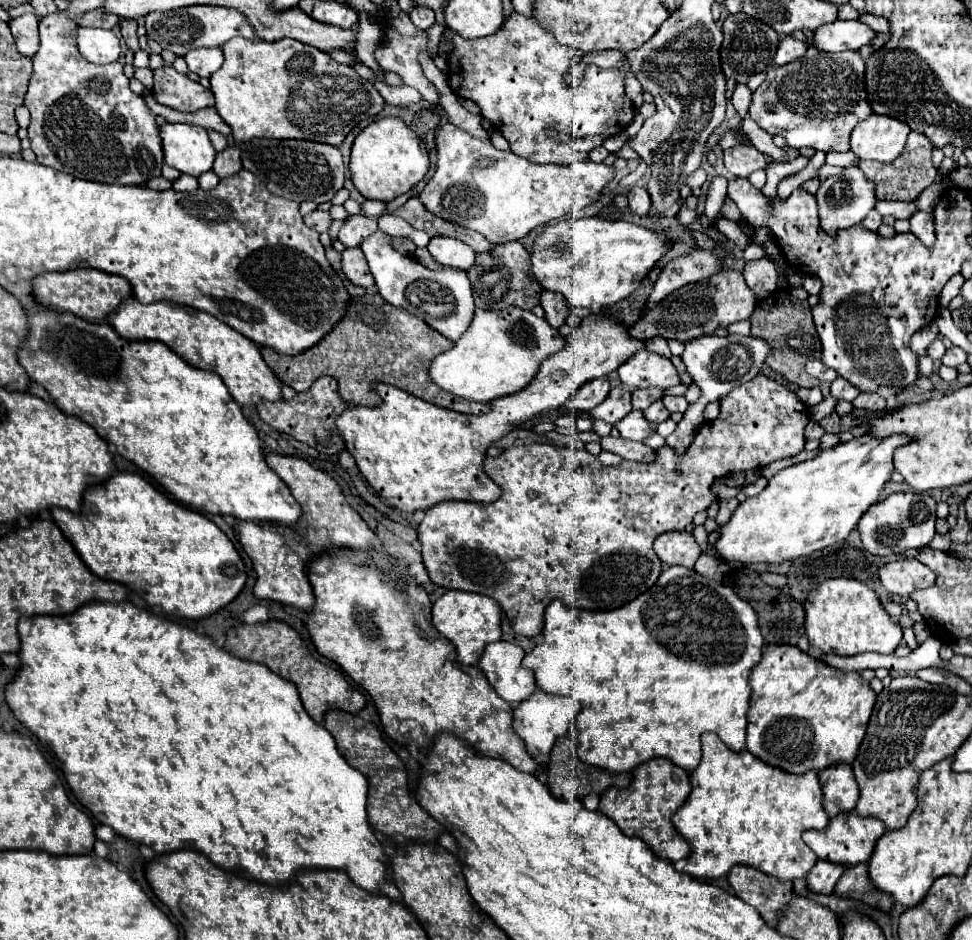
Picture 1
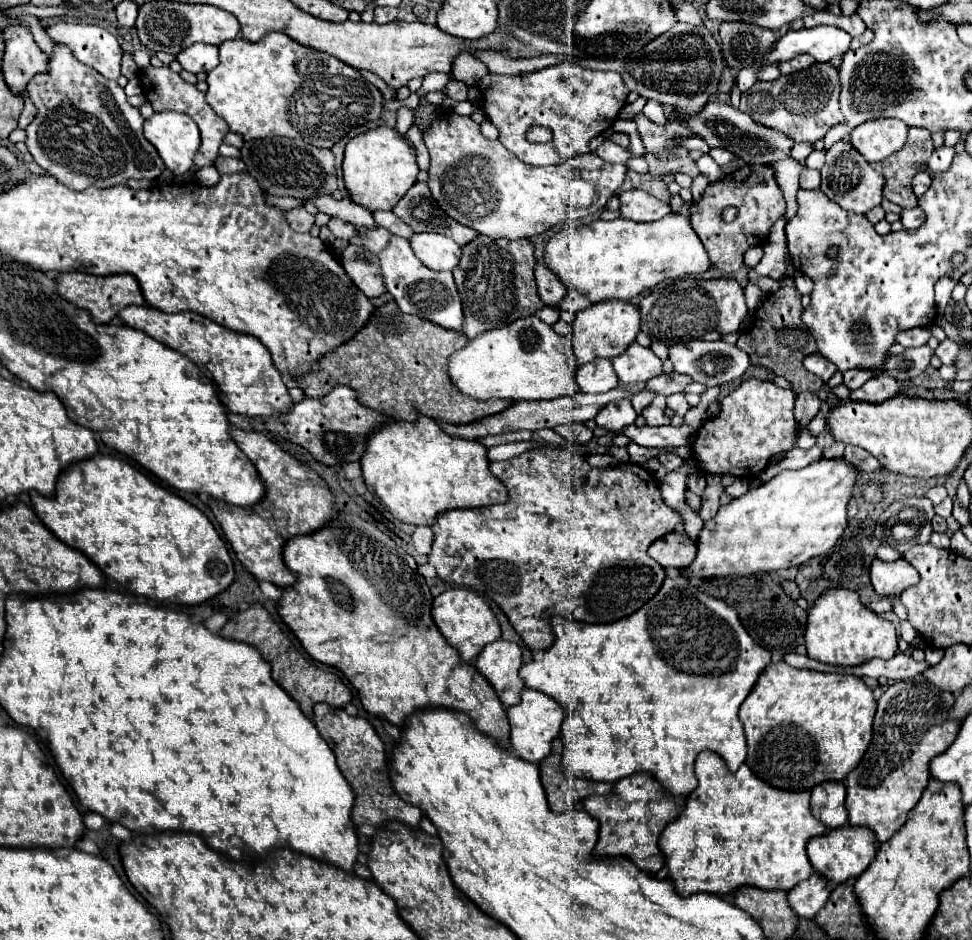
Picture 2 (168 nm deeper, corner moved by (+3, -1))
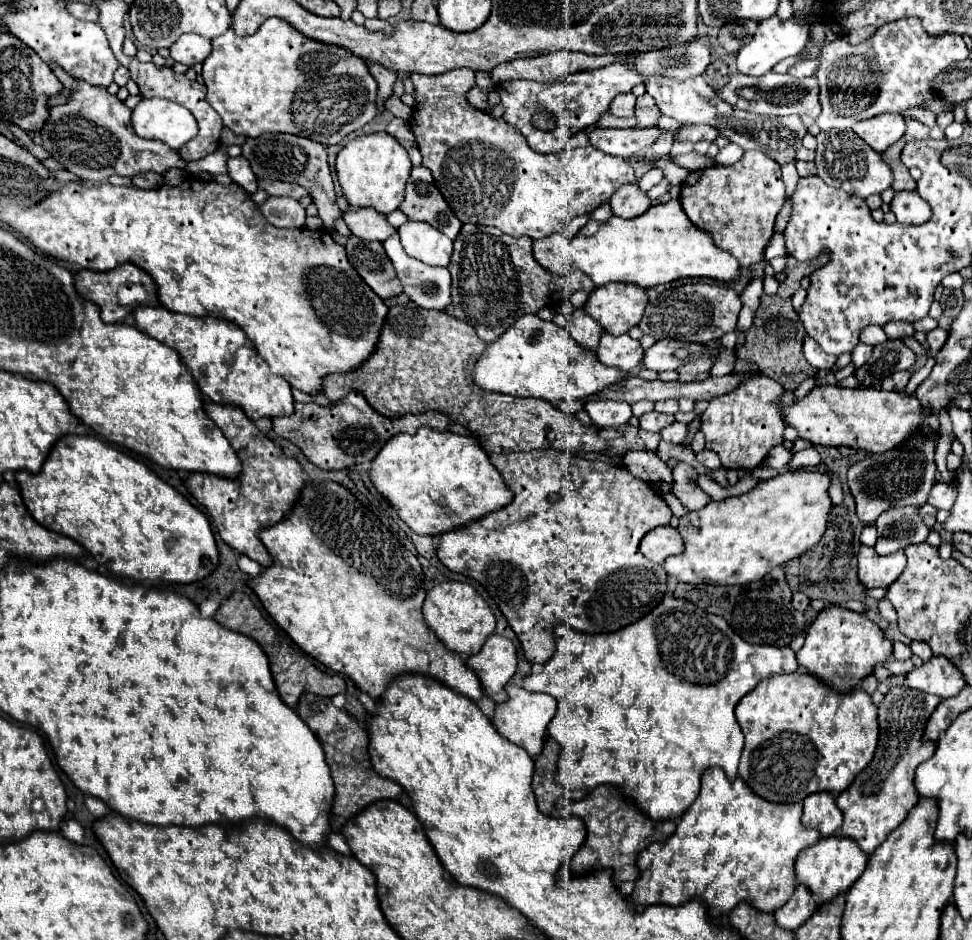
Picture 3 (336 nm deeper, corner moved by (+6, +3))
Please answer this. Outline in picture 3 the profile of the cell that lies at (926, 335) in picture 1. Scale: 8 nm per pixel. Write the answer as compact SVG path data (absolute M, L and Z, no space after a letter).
M888 322L884 326L884 332L888 338L904 338L904 336L914 336L914 326L910 322Z

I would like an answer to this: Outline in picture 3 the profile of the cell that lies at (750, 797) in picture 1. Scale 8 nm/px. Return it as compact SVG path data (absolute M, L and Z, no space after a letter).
M708 768L702 774L700 794L680 816L676 832L666 840L652 842L644 852L640 852L638 868L642 874L628 900L634 902L636 910L642 910L650 904L678 906L692 896L702 896L708 908L712 908L710 914L714 918L730 912L740 902L748 902L762 912L780 908L792 896L798 882L794 868L798 852L820 838L820 832L802 826L800 808L802 804L772 804L758 798L740 778L728 780L722 768Z

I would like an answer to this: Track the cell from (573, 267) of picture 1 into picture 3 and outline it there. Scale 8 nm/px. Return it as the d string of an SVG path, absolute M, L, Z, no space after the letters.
M679 199L656 204L642 216L630 220L618 216L610 216L604 222L588 220L588 224L568 242L564 262L590 276L596 286L604 286L608 282L624 282L650 288L688 276L704 276L730 282L738 278L740 272L738 260L732 254L714 248L712 240L700 232L688 220L688 216L684 216Z

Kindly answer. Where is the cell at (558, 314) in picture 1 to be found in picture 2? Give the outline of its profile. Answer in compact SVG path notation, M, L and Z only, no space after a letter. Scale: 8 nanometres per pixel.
M539 260L535 266L535 278L537 278L539 296L543 298L543 302L553 308L559 306L559 302L567 294L567 286L545 266L543 260Z

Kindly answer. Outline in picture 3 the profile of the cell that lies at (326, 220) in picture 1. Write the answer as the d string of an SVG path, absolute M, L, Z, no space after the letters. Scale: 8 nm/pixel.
M268 198L262 206L258 206L266 220L278 228L300 228L304 226L306 212L298 200L292 198Z

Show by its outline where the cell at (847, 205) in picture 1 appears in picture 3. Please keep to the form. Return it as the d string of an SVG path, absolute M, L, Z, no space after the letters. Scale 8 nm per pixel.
M832 130L832 132L820 132L816 136L818 148L814 164L818 168L818 176L832 188L840 188L848 194L854 194L858 198L868 198L872 194L880 194L886 188L892 186L892 172L882 162L882 156L868 148L864 140L860 140L852 130Z

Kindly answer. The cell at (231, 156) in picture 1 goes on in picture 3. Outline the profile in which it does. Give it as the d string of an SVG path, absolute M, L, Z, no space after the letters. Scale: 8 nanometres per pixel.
M244 156L228 158L228 176L236 184L240 184L248 194L254 194L258 188L256 176L250 172L250 164L248 164L248 160L244 160Z

